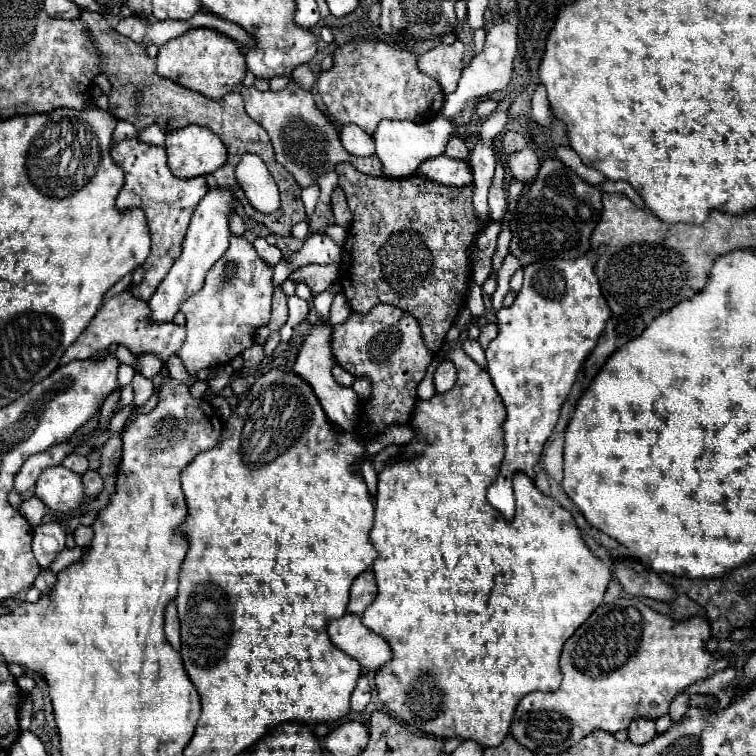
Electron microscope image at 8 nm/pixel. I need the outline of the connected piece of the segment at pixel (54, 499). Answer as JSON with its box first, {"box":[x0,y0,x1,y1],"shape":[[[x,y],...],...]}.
{"box":[34,465,86,515],"shape":[[[62,465],[48,467],[46,471],[42,471],[34,493],[36,497],[44,501],[46,507],[50,507],[56,513],[64,513],[64,515],[76,511],[86,499],[82,475]]]}

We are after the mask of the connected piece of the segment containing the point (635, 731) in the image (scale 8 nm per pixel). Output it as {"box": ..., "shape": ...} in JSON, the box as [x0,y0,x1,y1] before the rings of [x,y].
{"box":[628,719,656,745],"shape":[[[634,719],[628,727],[628,739],[636,745],[646,745],[656,737],[656,723],[652,719]]]}

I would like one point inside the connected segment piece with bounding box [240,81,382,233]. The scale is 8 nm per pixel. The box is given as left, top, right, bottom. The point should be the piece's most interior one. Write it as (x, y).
(305, 143)

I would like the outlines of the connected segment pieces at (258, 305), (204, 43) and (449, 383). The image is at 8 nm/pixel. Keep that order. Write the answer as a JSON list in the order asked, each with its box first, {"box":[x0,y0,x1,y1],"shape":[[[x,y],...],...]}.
[{"box":[178,237,274,373],"shape":[[[230,237],[230,247],[208,271],[206,285],[180,307],[186,318],[186,338],[178,357],[188,373],[198,373],[218,363],[228,364],[254,345],[254,331],[268,325],[270,319],[270,301],[274,293],[272,275],[274,269],[266,267],[246,237]]]},{"box":[156,29,246,101],"shape":[[[192,29],[164,43],[158,51],[156,65],[160,77],[166,77],[186,89],[198,91],[214,101],[222,99],[246,77],[246,63],[240,45],[214,29]]]},{"box":[434,361,456,393],"shape":[[[442,361],[434,375],[434,385],[438,393],[446,393],[456,383],[456,367],[452,361]]]}]

